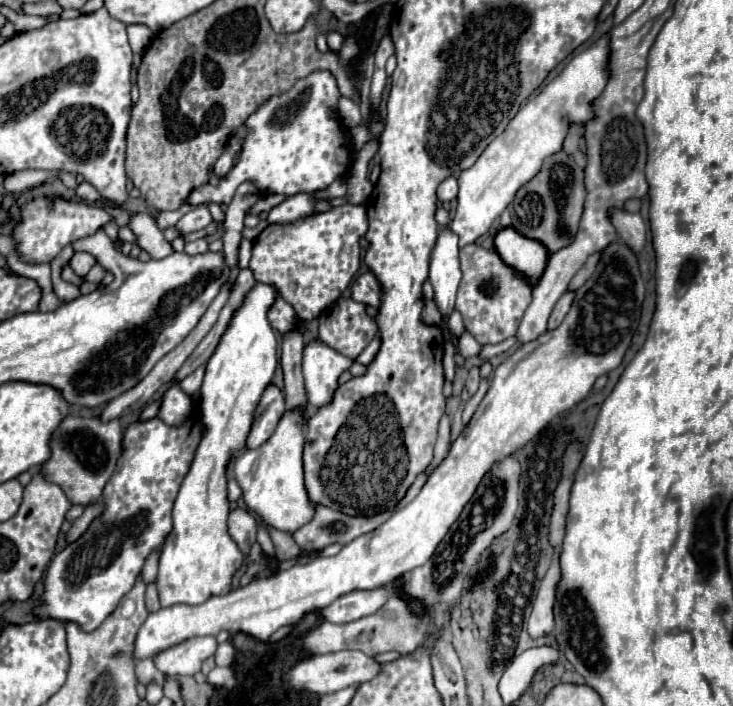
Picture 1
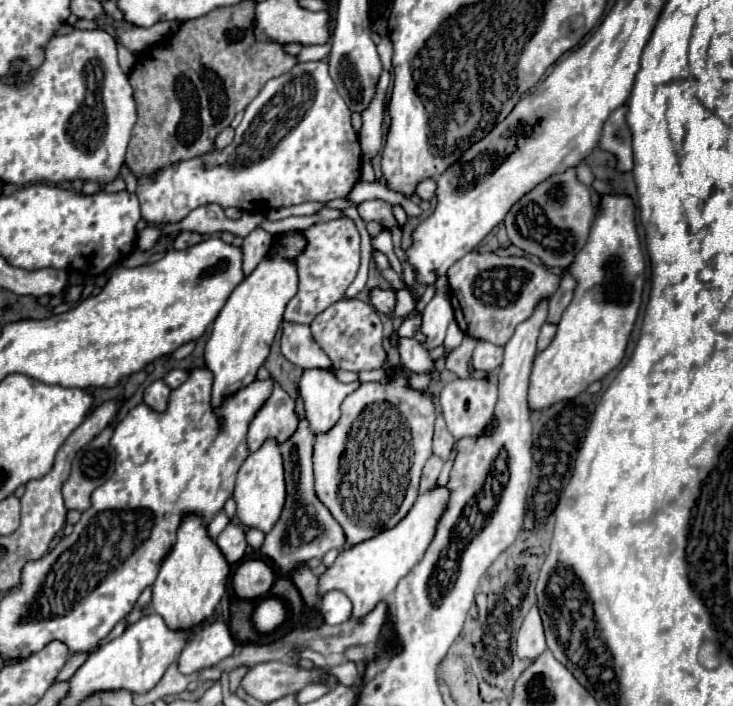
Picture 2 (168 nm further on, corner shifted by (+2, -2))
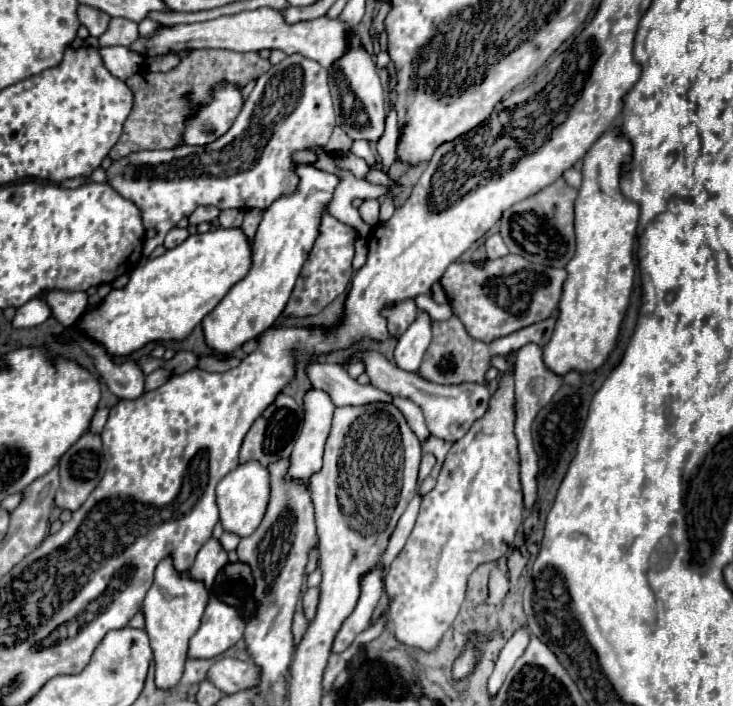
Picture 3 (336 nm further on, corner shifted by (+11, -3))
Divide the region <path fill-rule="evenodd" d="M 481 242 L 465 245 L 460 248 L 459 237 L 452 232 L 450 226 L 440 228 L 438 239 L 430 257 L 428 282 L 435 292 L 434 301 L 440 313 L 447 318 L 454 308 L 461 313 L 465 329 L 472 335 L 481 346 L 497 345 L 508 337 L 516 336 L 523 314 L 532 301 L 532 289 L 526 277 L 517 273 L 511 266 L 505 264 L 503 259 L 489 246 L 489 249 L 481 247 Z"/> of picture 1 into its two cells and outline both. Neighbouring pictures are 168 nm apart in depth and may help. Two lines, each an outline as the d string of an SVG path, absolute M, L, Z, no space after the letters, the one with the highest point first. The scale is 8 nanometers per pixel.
M450 226L441 227L431 252L428 282L435 292L434 301L445 318L456 308L461 278L459 237Z
M481 242L465 245L460 248L460 264L462 278L456 295L456 308L463 317L465 329L472 335L481 346L497 345L508 337L516 336L523 314L532 301L532 289L526 277L517 273L511 266L505 264L503 259L489 246L489 249L481 247Z

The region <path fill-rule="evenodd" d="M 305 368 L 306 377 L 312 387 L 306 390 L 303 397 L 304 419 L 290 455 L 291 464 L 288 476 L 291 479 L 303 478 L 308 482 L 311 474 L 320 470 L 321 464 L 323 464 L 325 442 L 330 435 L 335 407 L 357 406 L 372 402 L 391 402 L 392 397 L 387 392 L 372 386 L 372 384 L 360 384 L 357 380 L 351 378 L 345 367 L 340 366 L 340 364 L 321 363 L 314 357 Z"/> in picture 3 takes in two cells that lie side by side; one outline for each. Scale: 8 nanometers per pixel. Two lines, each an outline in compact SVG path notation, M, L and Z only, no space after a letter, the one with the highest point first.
M314 357L305 368L306 377L312 387L327 392L335 407L392 401L391 395L387 392L383 392L372 384L360 384L351 378L345 367L340 364L321 363Z
M309 388L303 398L304 419L290 455L291 464L288 476L291 479L303 478L308 482L311 474L320 470L321 464L323 464L325 442L328 439L328 435L330 435L335 406L330 399L330 395L324 390L320 390L320 388Z

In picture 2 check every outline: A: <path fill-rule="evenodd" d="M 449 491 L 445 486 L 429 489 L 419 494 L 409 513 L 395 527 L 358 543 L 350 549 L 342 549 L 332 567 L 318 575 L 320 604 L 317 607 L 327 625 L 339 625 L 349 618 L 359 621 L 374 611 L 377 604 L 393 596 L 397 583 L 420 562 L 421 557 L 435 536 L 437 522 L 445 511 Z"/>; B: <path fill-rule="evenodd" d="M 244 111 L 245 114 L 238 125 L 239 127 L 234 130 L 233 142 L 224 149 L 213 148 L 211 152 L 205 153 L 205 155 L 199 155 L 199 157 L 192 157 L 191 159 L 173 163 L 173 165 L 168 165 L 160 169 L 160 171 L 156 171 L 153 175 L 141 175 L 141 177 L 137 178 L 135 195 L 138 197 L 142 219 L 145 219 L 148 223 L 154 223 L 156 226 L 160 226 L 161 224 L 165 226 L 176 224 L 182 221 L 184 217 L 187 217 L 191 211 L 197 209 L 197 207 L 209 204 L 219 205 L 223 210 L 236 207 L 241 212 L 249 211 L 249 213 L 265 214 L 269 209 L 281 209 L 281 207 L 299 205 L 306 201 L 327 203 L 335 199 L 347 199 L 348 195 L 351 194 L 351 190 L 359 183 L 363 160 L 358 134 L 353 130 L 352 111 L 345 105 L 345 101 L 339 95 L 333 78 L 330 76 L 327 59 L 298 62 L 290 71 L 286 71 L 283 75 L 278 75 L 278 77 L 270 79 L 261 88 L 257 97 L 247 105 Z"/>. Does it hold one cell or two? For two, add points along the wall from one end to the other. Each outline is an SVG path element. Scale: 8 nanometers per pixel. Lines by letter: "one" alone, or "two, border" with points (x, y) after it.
A: two, border (320, 596), (327, 590), (340, 590), (352, 605), (351, 617)
B: one

